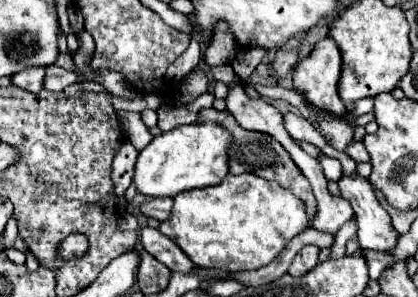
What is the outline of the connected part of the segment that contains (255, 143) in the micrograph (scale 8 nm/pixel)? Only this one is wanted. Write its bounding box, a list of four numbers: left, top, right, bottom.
[197,108,317,218]

